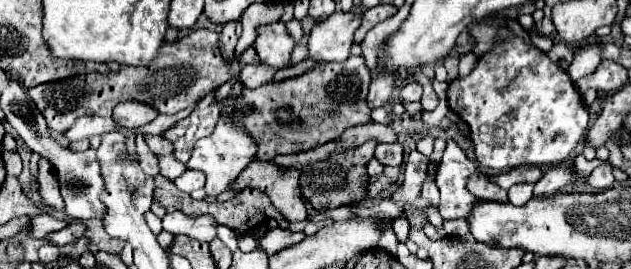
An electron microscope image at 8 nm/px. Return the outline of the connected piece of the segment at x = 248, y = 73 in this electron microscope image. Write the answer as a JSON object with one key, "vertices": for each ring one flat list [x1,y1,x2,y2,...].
{"vertices":[[258,64,258,66,244,66,244,70,240,72,240,80,246,88,258,88,266,82,270,82,276,74,276,68,270,68,270,66,264,66,264,64]]}

